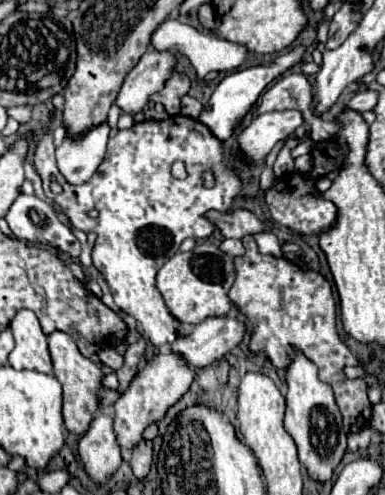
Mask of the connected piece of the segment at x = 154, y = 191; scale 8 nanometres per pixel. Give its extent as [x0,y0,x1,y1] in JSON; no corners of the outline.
[33,115,241,347]

